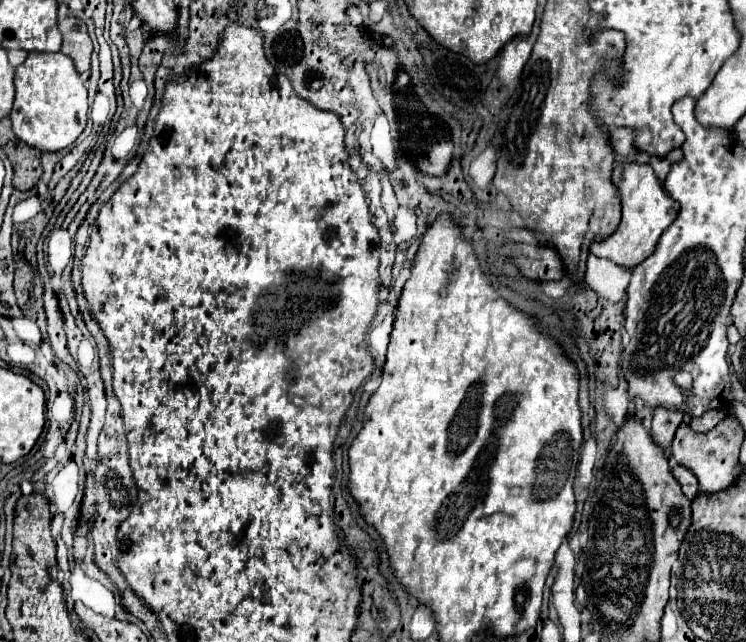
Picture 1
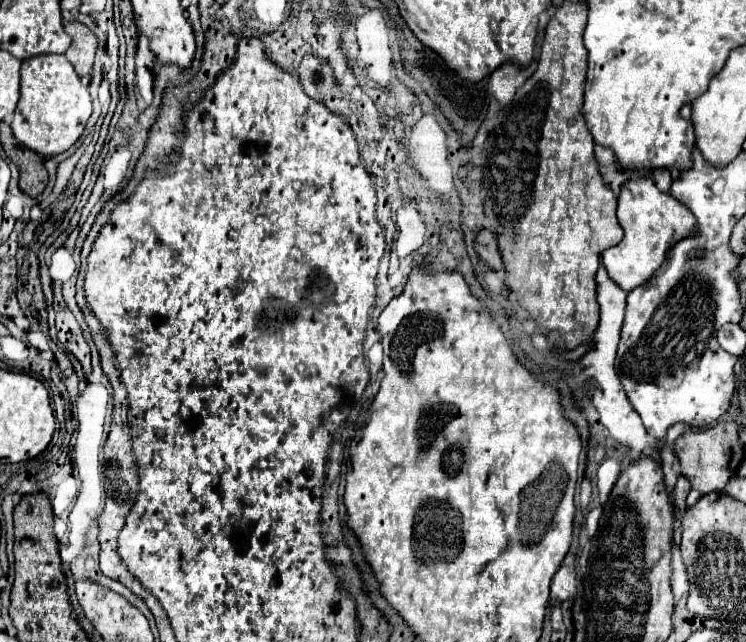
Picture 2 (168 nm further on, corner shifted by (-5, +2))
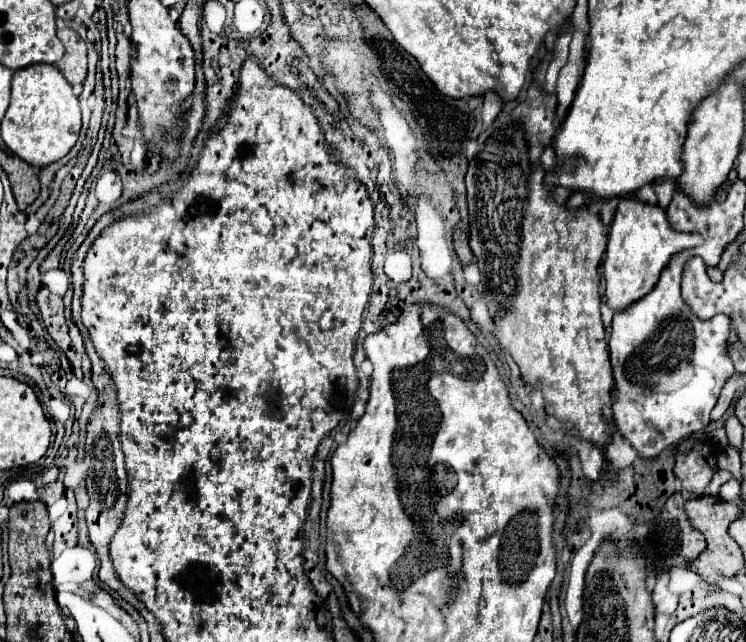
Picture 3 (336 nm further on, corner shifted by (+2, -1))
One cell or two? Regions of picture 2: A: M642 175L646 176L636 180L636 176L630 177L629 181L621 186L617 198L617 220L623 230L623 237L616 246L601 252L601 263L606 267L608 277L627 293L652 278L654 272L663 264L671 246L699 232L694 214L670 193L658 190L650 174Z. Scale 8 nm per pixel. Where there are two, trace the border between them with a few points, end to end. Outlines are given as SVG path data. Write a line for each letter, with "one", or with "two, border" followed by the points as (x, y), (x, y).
A: one

